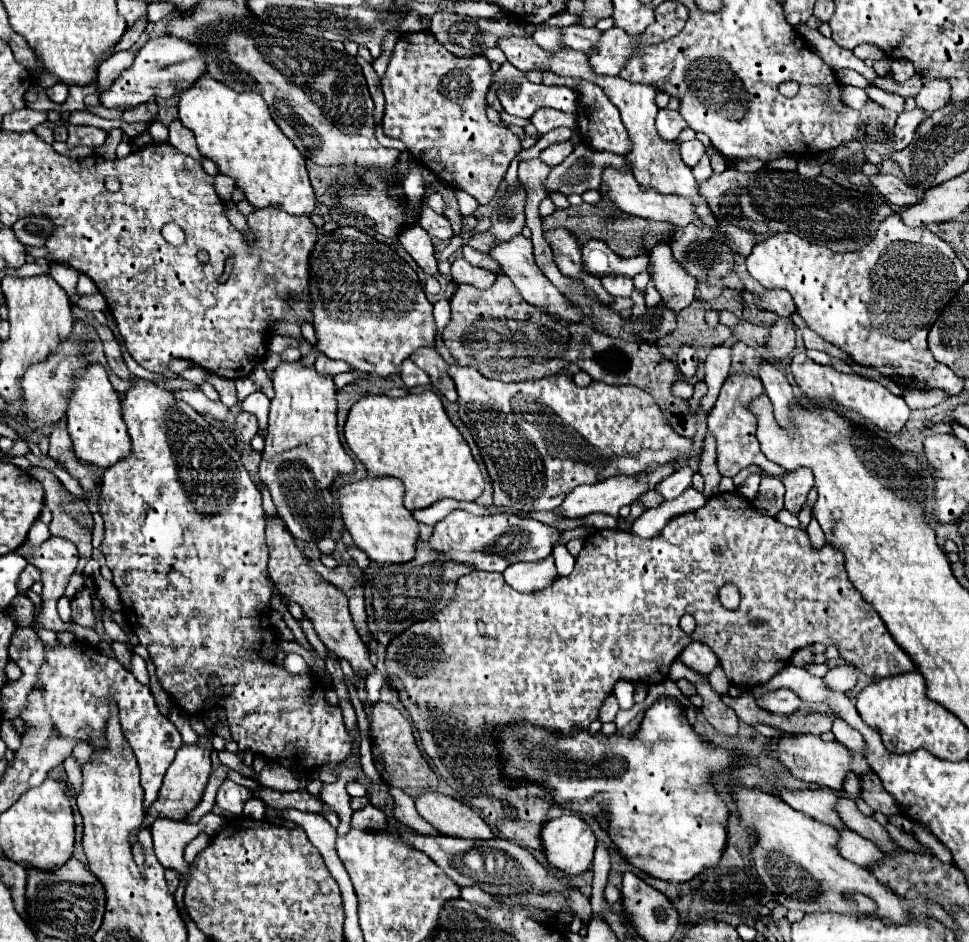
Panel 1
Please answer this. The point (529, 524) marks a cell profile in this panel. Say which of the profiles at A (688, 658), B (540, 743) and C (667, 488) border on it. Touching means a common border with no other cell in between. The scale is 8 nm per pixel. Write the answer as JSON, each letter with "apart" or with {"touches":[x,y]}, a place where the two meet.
{"A":"apart","B":"apart","C":"apart"}

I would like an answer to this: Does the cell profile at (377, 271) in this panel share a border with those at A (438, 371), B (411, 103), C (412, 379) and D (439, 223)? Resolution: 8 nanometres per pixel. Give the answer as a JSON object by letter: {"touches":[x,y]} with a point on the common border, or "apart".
{"A":{"touches":[421,347]},"B":"apart","C":{"touches":[402,362]},"D":"apart"}

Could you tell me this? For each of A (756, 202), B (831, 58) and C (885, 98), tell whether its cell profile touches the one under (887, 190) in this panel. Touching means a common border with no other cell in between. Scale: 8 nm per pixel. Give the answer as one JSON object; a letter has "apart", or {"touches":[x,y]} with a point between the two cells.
{"A":{"touches":[883,198]},"B":"apart","C":"apart"}

